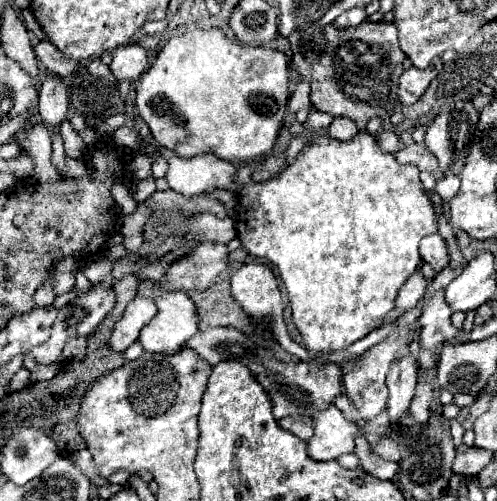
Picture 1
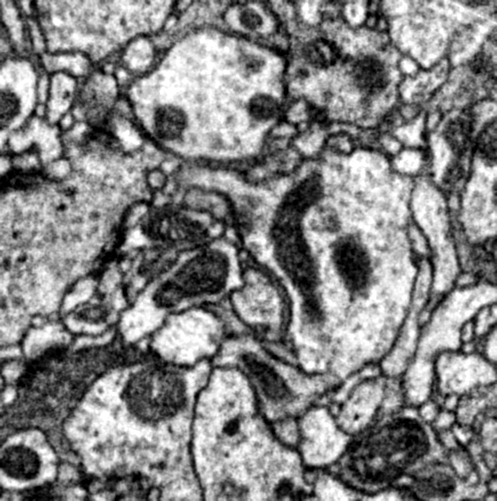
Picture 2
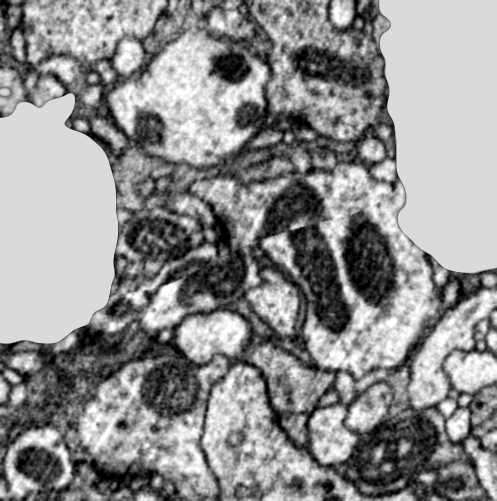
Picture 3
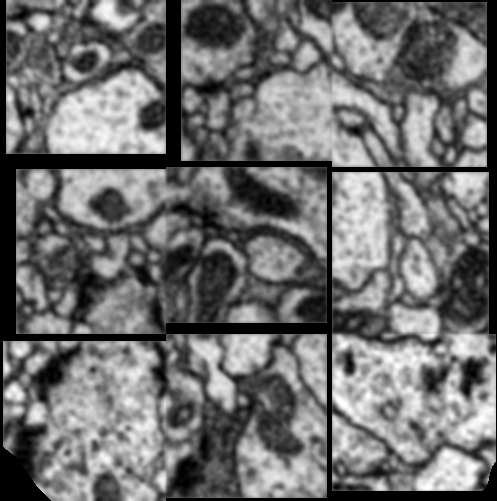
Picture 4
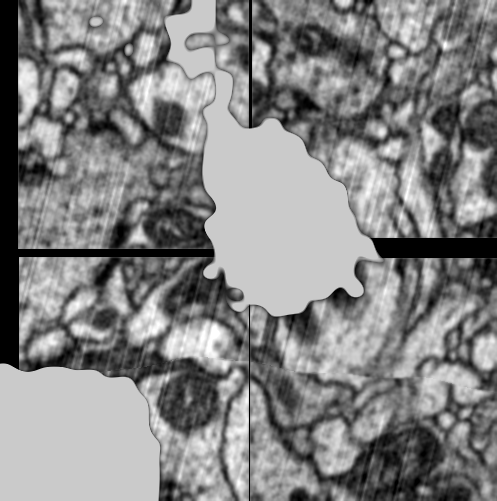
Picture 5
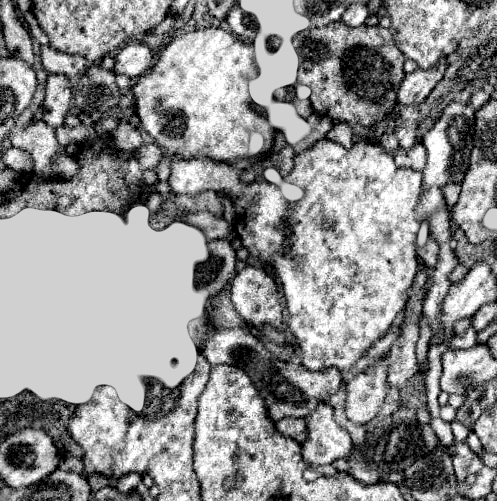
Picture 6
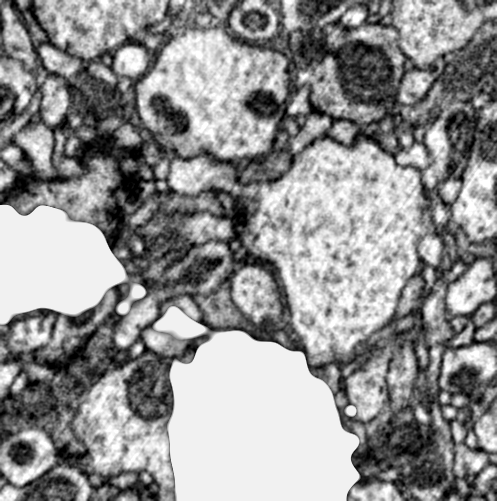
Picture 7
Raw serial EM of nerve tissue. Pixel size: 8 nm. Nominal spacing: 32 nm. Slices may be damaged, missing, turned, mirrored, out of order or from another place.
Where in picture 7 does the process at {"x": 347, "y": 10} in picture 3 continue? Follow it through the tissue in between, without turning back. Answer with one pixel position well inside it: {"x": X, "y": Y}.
{"x": 356, "y": 16}

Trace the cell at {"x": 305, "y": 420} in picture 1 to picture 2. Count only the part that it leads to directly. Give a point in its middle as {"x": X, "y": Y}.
{"x": 287, "y": 431}

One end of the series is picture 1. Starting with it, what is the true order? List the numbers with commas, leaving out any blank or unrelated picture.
1, 7, 6, 4, 2, 5, 3

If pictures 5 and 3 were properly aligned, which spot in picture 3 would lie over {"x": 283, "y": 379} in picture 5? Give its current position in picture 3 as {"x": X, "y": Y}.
{"x": 283, "y": 365}

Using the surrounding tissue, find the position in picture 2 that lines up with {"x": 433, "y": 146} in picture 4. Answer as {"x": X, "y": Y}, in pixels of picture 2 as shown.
{"x": 462, "y": 325}

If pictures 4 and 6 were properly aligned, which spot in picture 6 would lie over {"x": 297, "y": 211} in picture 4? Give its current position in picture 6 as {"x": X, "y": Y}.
{"x": 306, "y": 281}

